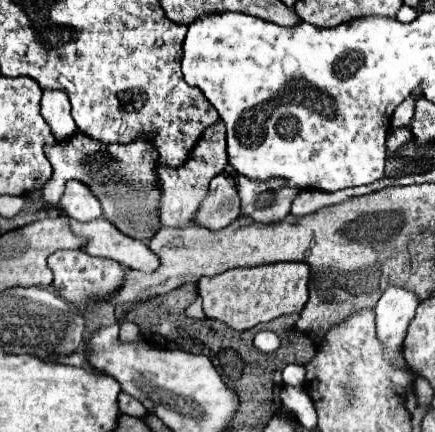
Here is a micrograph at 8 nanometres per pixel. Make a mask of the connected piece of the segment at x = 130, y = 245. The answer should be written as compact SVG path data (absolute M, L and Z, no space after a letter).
M66 214L60 216L70 222L70 228L76 236L86 240L86 246L82 248L86 254L110 258L122 264L124 268L134 268L142 272L150 272L158 266L156 256L152 256L144 242L122 234L110 220L96 218L92 222L78 222Z

